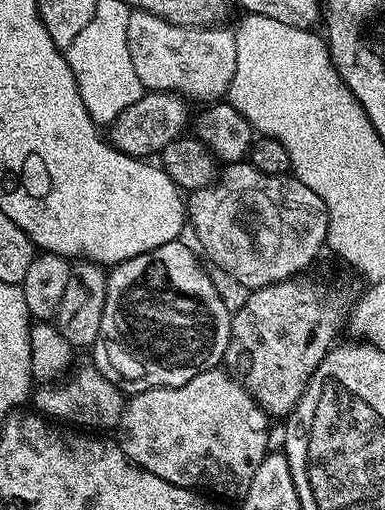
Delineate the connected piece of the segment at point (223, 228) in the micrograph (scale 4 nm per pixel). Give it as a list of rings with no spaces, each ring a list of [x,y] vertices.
[[[230,163],[225,166],[217,174],[215,180],[210,185],[204,186],[202,189],[196,189],[191,192],[188,197],[188,225],[191,229],[194,228],[194,233],[198,236],[198,241],[202,244],[201,252],[207,253],[210,256],[209,264],[215,265],[218,269],[223,269],[230,277],[235,277],[240,284],[246,288],[246,291],[253,291],[260,287],[268,287],[274,285],[277,281],[291,280],[306,269],[314,260],[318,257],[318,252],[323,252],[326,236],[328,235],[328,211],[324,207],[324,199],[320,199],[320,195],[316,195],[316,191],[310,190],[308,187],[304,187],[304,183],[300,183],[297,177],[293,175],[287,175],[284,177],[277,177],[276,175],[264,175],[257,169],[255,165],[249,163]]]

